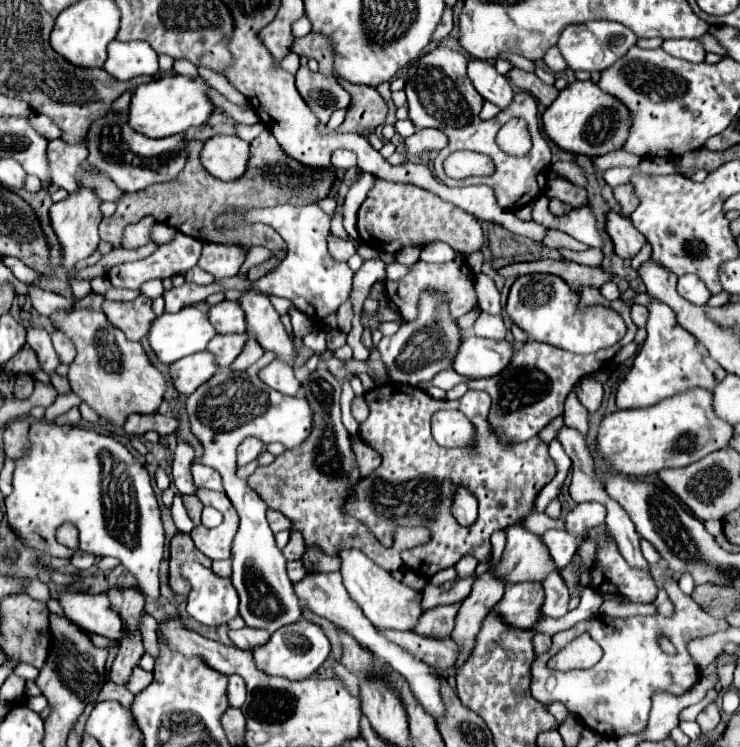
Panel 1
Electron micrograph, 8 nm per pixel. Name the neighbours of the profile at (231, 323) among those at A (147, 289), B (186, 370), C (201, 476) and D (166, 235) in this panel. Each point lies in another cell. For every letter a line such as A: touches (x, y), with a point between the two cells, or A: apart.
A: apart
B: apart
C: apart
D: apart

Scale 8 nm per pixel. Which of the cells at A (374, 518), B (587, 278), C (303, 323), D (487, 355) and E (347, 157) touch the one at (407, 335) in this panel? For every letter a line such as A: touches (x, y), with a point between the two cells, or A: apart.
A: touches (403, 384)
B: apart
C: apart
D: touches (454, 351)
E: apart

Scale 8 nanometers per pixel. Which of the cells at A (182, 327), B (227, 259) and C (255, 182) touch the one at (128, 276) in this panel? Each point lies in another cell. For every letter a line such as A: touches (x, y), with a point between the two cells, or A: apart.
A: apart
B: touches (200, 254)
C: touches (191, 236)

